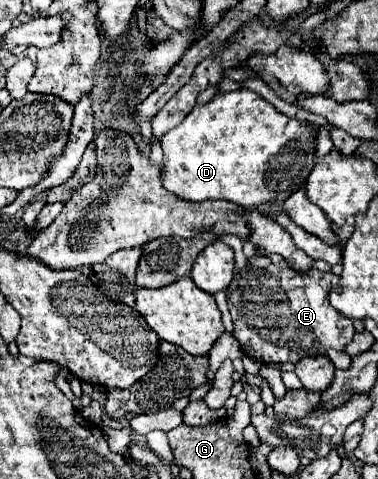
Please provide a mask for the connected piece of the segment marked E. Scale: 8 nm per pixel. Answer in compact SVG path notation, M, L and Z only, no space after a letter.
M285 261L265 269L247 269L239 287L227 297L235 323L233 335L245 355L265 363L297 363L307 355L325 355L331 347L343 351L353 339L353 323L329 305L329 289L337 283L337 275L321 273L315 267L309 273L299 273Z

